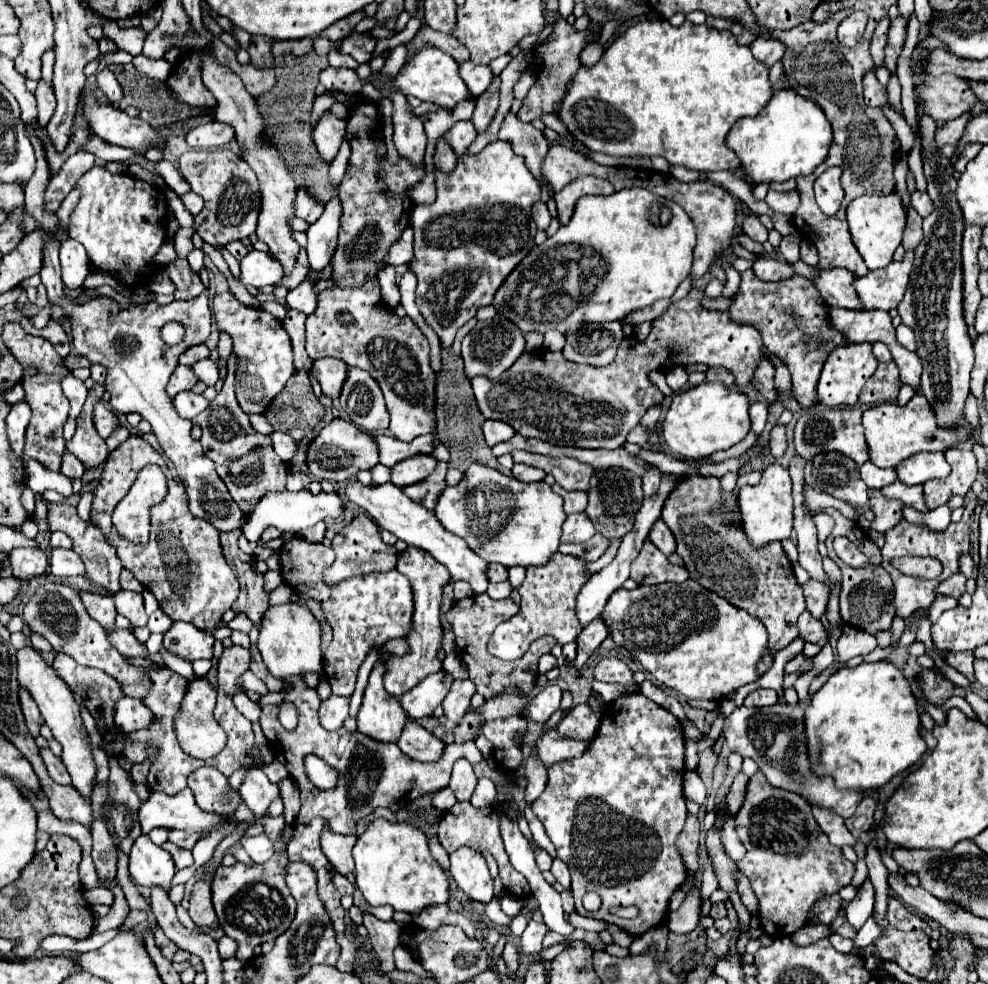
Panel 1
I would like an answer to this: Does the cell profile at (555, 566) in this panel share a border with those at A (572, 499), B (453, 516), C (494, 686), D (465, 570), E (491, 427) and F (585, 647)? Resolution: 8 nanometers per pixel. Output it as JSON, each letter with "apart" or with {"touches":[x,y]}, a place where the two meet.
{"A":"apart","B":{"touches":[543,564]},"C":{"touches":[528,647]},"D":"apart","E":"apart","F":{"touches":[580,633]}}

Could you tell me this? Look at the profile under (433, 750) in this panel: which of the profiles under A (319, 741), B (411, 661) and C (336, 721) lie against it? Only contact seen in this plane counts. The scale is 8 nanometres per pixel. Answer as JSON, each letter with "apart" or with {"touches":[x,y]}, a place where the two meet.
{"A":{"touches":[419,759]},"B":"apart","C":"apart"}

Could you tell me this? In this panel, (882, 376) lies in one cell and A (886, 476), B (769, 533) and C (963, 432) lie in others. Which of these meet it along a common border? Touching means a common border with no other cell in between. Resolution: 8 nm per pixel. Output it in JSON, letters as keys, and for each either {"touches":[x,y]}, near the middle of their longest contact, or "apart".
{"A":"apart","B":"apart","C":{"touches":[879,404]}}

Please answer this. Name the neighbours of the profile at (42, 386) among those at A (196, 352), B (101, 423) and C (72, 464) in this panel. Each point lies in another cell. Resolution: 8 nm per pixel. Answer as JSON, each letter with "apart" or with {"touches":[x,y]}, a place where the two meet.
{"A":"apart","B":"apart","C":{"touches":[61,460]}}

